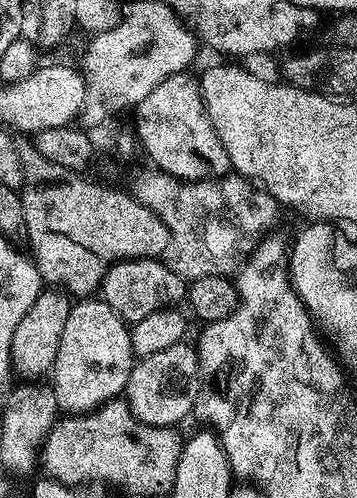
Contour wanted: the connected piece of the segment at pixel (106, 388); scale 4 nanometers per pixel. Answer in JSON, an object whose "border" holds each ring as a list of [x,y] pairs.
{"border":[[[84,297],[73,302],[70,317],[66,317],[66,325],[62,328],[62,341],[58,341],[58,357],[54,357],[50,372],[50,386],[59,410],[64,413],[83,413],[123,396],[133,366],[130,327],[124,322],[124,318],[110,309],[110,305],[100,297]]]}

